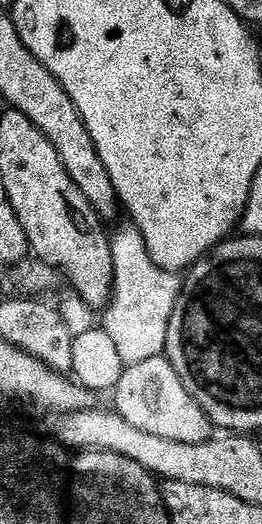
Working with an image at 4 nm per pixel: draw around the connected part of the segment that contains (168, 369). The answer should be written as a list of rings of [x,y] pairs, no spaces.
[[[166,356],[130,363],[115,385],[113,397],[113,409],[125,416],[129,424],[145,432],[166,436],[168,440],[181,440],[181,444],[197,444],[212,437],[213,427],[206,412],[200,408],[197,400],[193,400],[185,384],[181,384],[181,376],[177,376]]]

